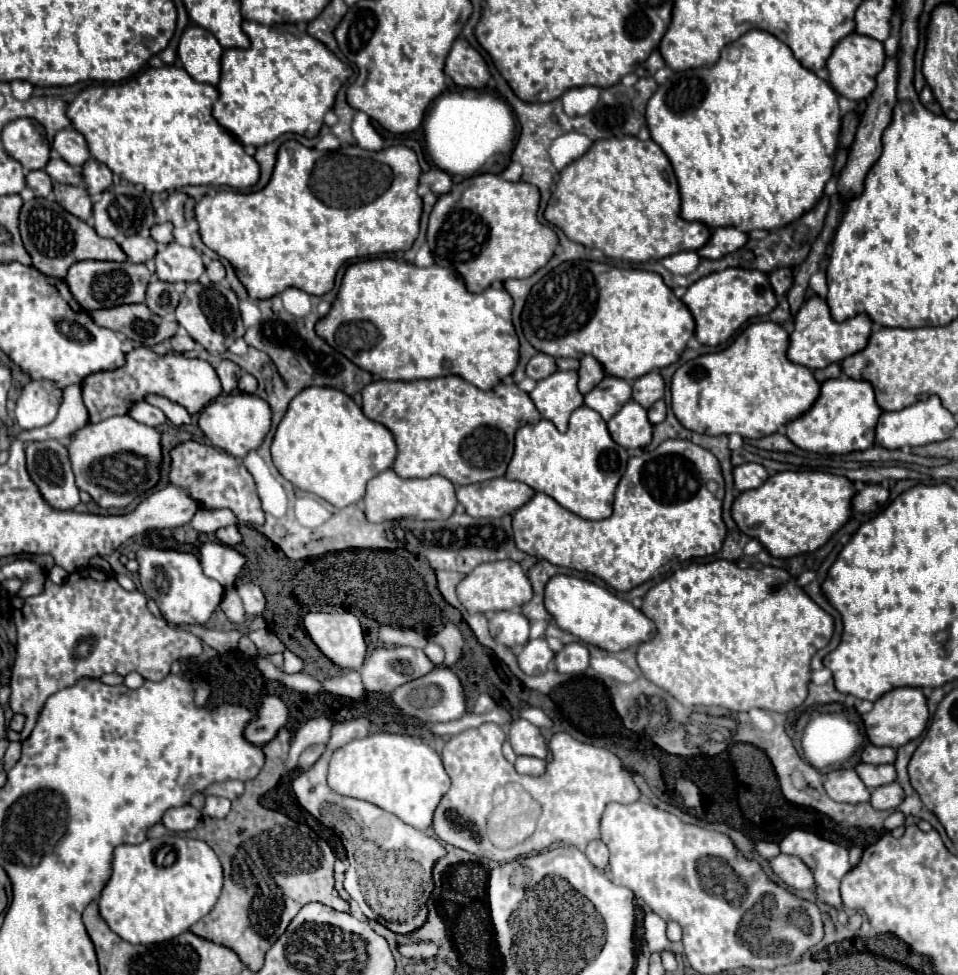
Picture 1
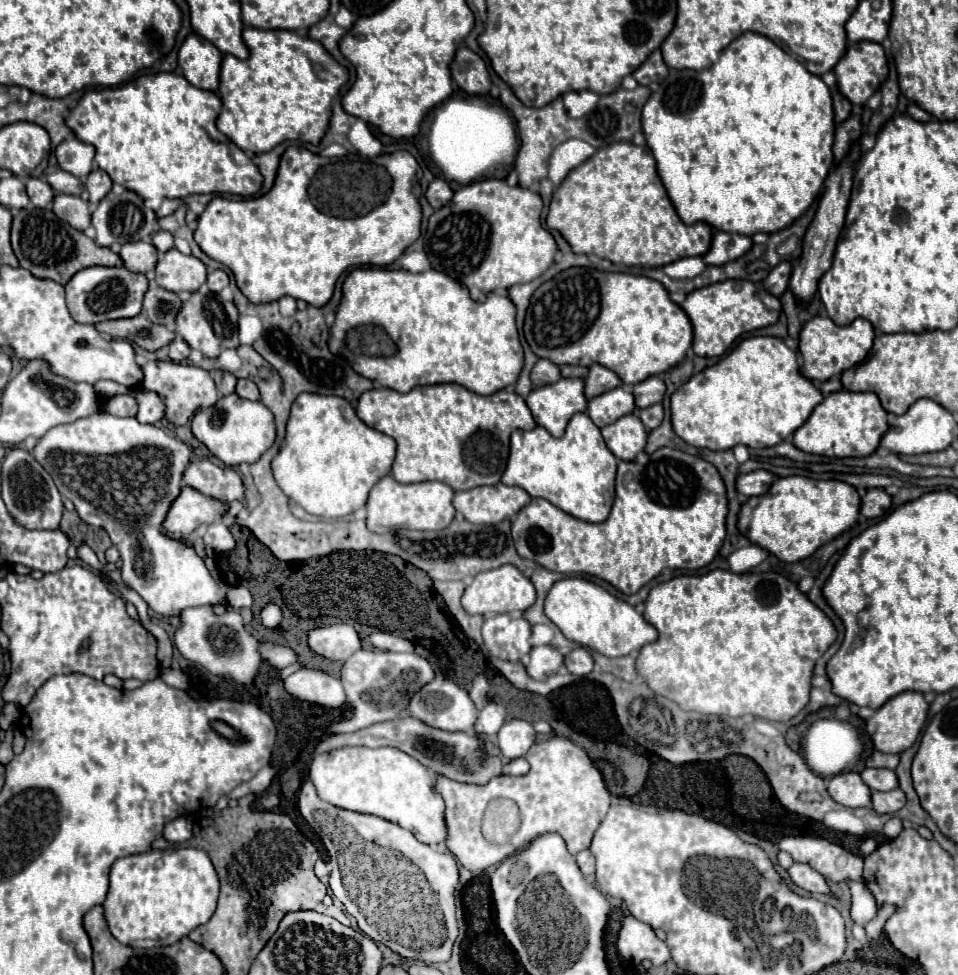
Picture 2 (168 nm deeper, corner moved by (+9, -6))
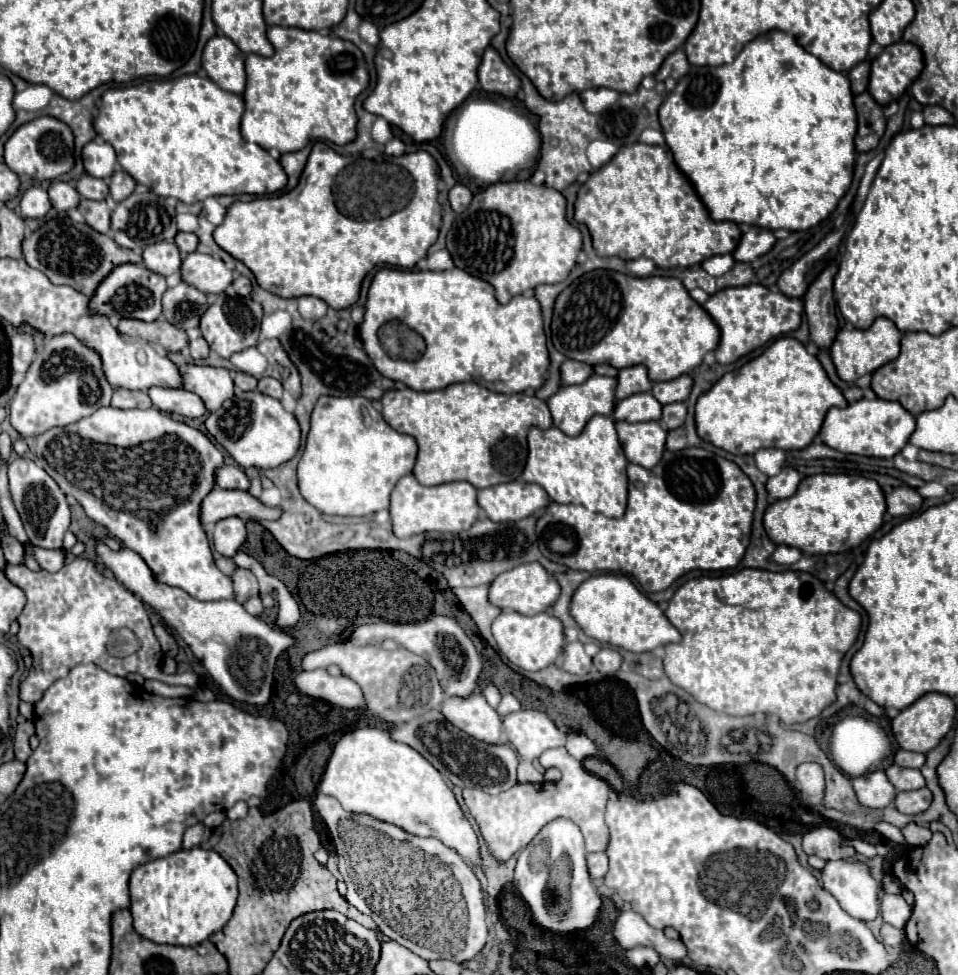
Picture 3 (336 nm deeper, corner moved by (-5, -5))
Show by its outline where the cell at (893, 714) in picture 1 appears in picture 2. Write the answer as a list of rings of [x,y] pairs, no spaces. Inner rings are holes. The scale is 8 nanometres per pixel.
[[[902,692],[894,698],[890,698],[882,708],[876,710],[876,714],[872,718],[866,720],[866,734],[872,738],[872,744],[876,750],[900,754],[918,740],[918,736],[926,724],[926,718],[928,718],[928,708],[930,708],[930,704],[926,702],[922,692]]]

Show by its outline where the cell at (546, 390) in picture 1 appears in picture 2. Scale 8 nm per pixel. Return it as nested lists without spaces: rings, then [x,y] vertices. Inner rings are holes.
[[[562,378],[556,384],[534,388],[526,398],[526,404],[538,426],[546,428],[552,436],[562,436],[568,420],[576,412],[584,412],[588,408],[584,380]]]

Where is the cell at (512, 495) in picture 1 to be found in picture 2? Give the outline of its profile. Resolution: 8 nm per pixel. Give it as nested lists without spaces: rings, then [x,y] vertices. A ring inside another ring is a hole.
[[[498,482],[494,486],[456,492],[454,508],[472,524],[498,524],[518,514],[520,508],[530,504],[530,500],[532,496],[528,496],[526,490]]]

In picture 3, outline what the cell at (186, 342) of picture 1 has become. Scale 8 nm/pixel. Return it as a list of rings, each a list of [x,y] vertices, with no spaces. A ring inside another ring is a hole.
[[[202,337],[190,341],[190,355],[192,355],[194,359],[204,359],[204,357],[208,357],[208,343],[206,343]]]

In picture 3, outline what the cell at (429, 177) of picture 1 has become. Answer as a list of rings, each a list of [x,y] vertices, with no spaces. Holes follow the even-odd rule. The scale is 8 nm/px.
[[[456,183],[456,185],[450,189],[448,199],[450,199],[450,205],[452,205],[454,213],[462,213],[462,211],[468,207],[468,203],[470,203],[472,193],[470,193],[470,189],[468,189],[468,187],[464,187],[464,185]]]

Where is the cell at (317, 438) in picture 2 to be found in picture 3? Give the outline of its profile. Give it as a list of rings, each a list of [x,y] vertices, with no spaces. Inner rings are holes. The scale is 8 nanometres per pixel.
[[[322,395],[310,417],[310,431],[306,437],[306,449],[298,461],[298,487],[302,497],[326,515],[372,515],[380,509],[388,509],[390,491],[396,481],[412,473],[416,461],[416,439],[394,431],[374,407],[372,401],[362,397],[330,397]]]

